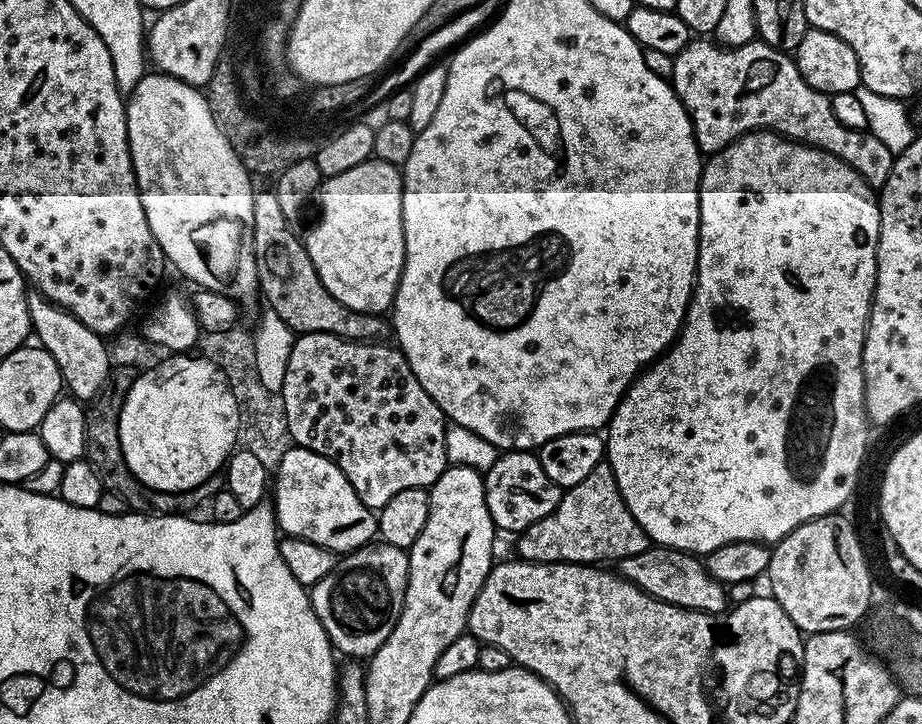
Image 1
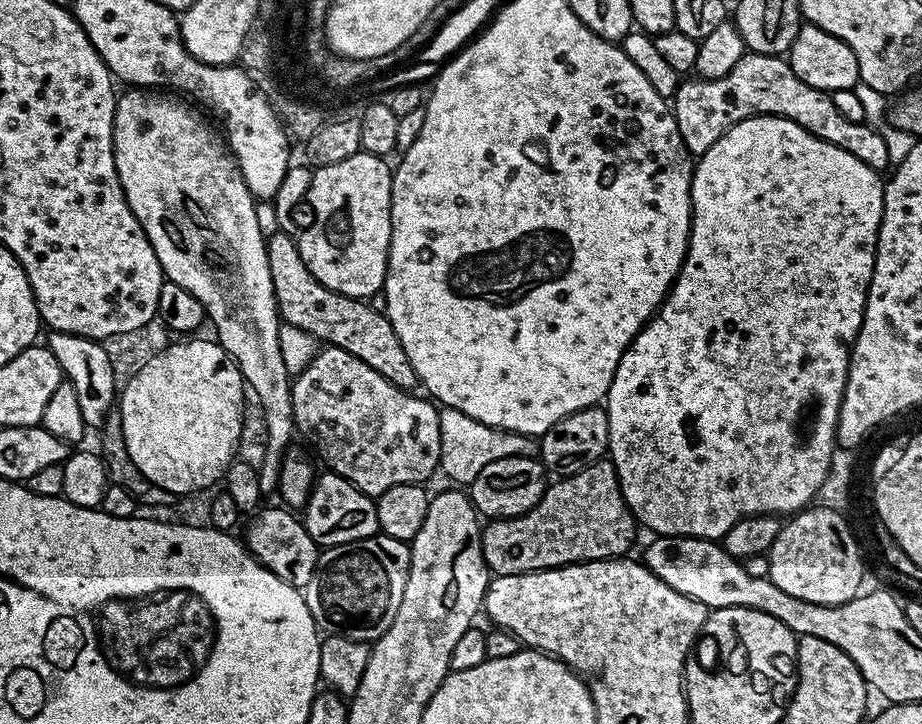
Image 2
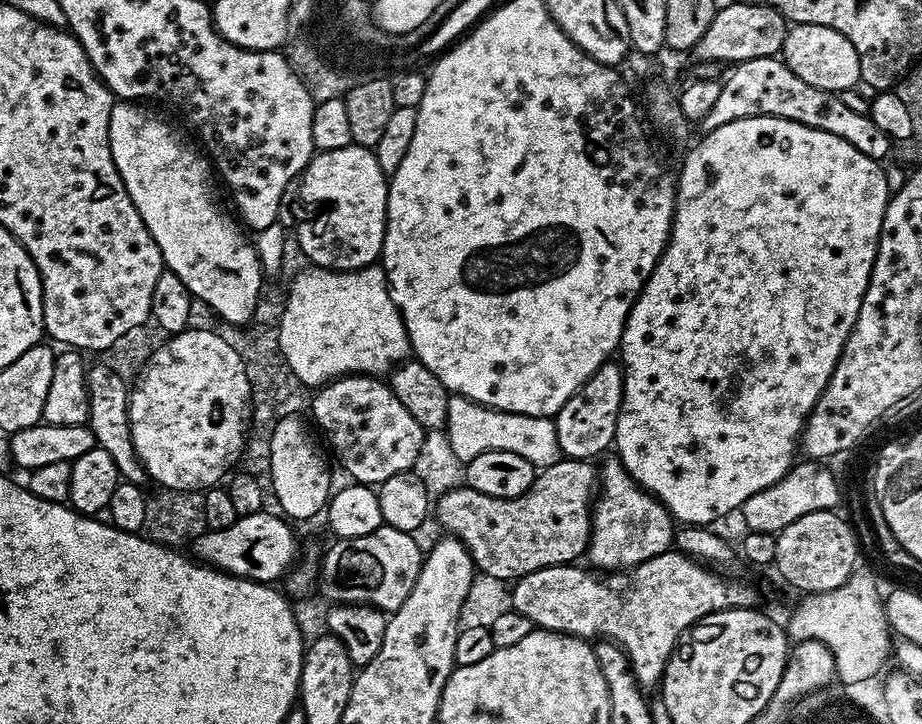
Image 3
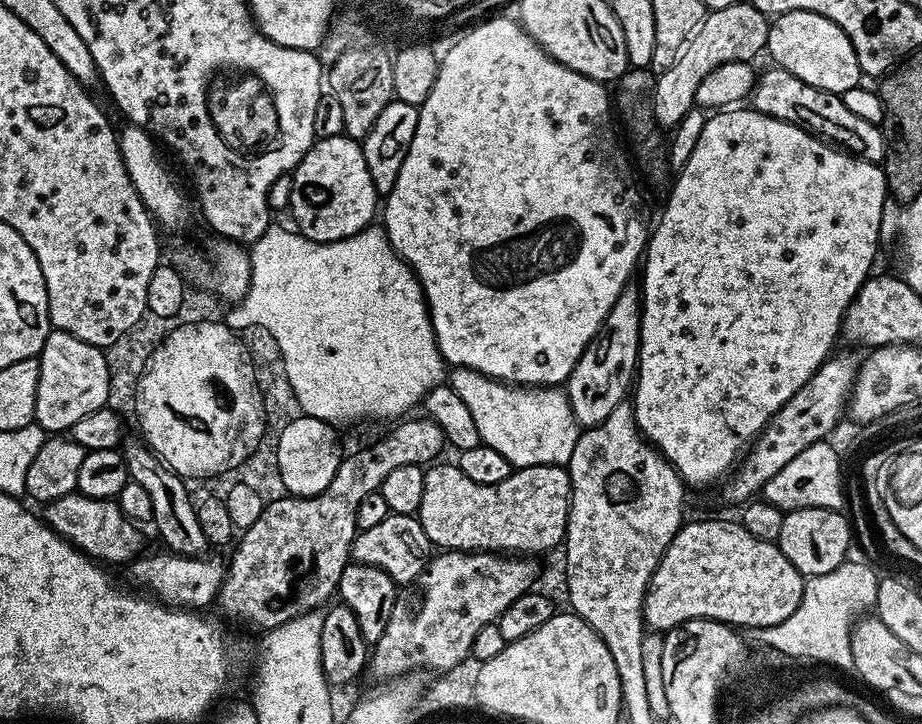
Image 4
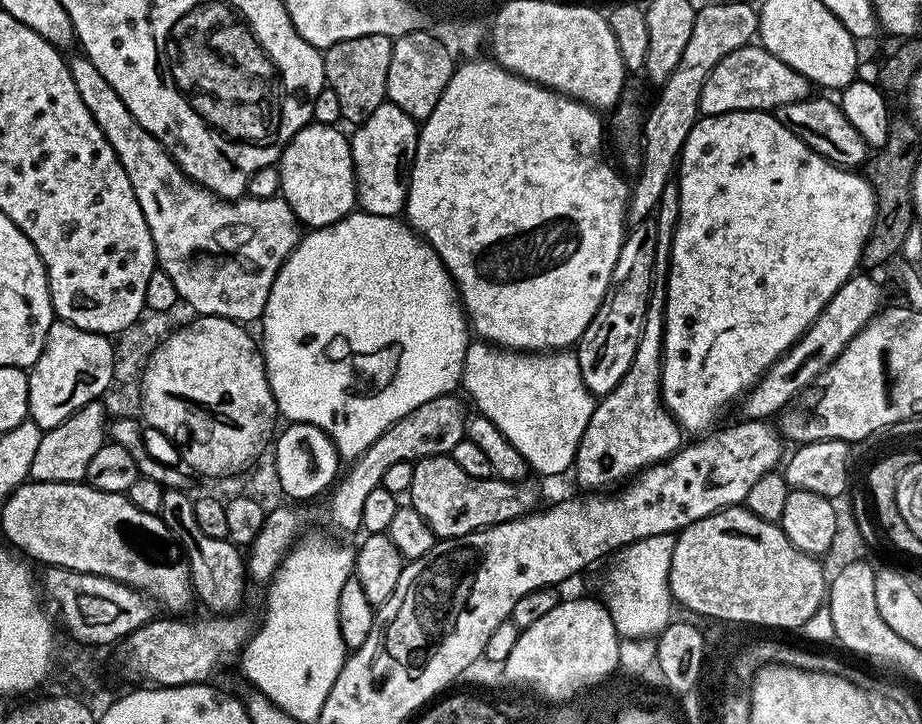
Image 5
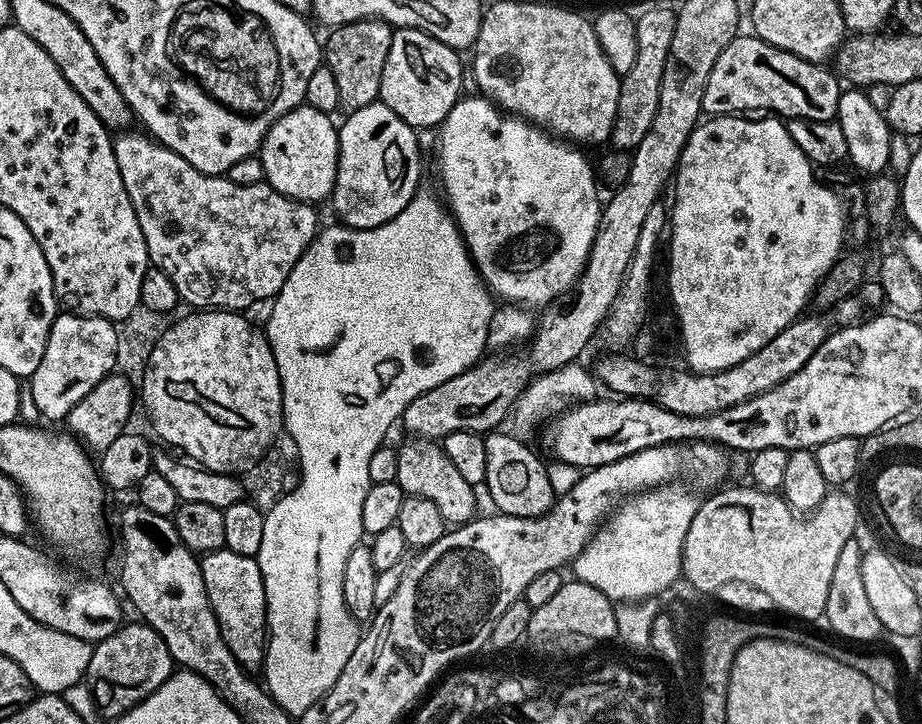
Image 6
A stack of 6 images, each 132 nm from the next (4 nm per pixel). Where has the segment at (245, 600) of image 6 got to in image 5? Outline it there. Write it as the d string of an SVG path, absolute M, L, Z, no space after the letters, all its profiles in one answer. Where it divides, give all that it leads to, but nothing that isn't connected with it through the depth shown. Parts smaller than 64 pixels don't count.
M165 488L162 494L162 510L159 517L174 534L174 538L184 547L184 557L188 560L192 575L192 591L195 599L208 607L212 614L232 614L244 600L244 591L250 585L250 577L245 557L241 549L231 540L210 538L202 534L198 521L194 518L193 497L187 496L184 488Z

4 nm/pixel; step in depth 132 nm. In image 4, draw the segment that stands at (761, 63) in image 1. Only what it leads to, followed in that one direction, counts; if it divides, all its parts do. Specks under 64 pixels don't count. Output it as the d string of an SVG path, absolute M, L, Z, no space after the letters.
M768 66L764 73L755 77L752 91L750 93L750 107L754 112L761 112L770 118L778 118L787 124L793 124L802 129L803 132L809 132L812 136L817 136L825 144L831 144L832 147L848 153L850 156L857 156L860 160L865 160L871 164L883 165L884 154L886 151L886 136L882 131L881 125L865 122L863 118L857 118L846 106L843 95L827 92L818 86L810 86L810 82L802 82L802 78L794 78L784 68Z

